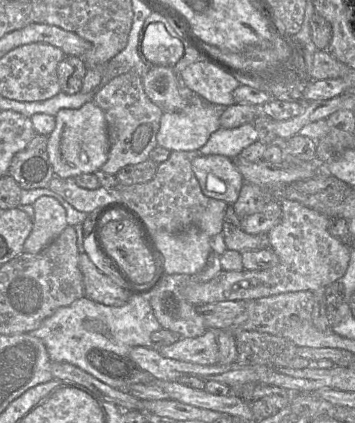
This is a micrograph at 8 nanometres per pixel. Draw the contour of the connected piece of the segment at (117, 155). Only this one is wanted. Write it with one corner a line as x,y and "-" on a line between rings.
134,71
116,76
95,93
93,101
105,114
109,137
108,159
102,171
116,175
125,166
149,159
151,151
158,146
157,133
163,111
145,93
142,77

